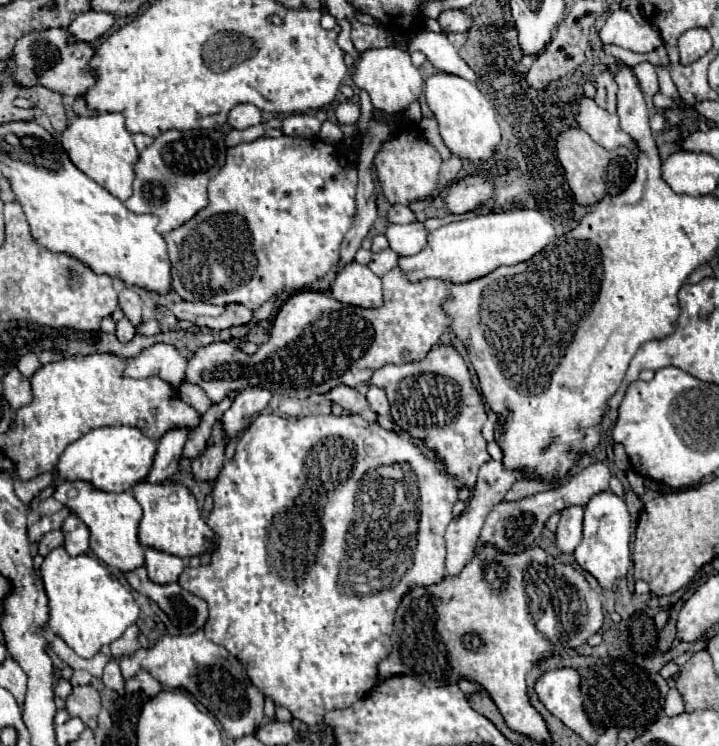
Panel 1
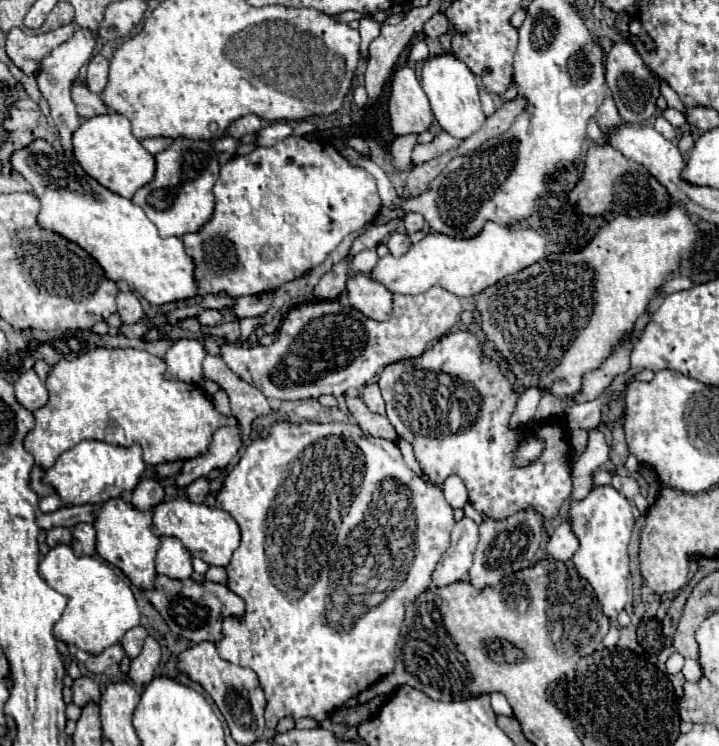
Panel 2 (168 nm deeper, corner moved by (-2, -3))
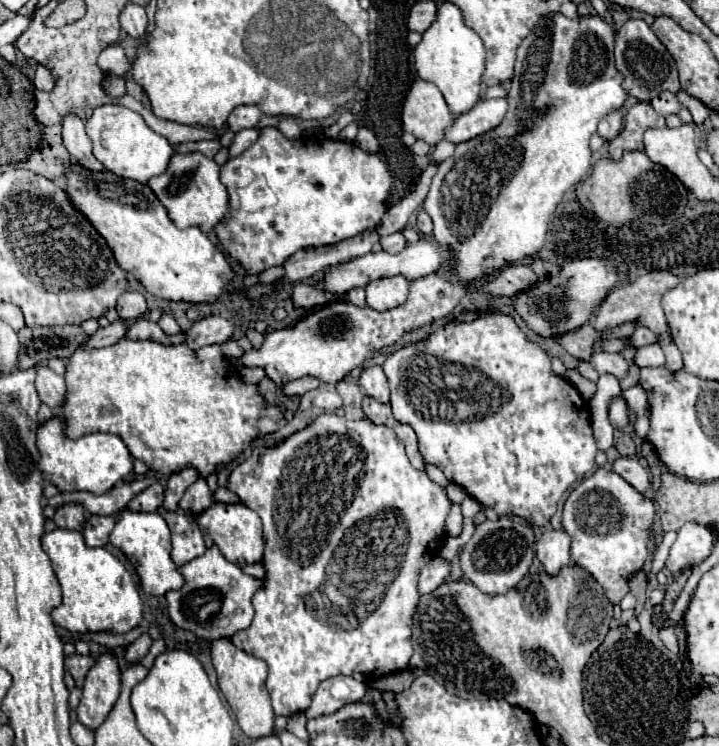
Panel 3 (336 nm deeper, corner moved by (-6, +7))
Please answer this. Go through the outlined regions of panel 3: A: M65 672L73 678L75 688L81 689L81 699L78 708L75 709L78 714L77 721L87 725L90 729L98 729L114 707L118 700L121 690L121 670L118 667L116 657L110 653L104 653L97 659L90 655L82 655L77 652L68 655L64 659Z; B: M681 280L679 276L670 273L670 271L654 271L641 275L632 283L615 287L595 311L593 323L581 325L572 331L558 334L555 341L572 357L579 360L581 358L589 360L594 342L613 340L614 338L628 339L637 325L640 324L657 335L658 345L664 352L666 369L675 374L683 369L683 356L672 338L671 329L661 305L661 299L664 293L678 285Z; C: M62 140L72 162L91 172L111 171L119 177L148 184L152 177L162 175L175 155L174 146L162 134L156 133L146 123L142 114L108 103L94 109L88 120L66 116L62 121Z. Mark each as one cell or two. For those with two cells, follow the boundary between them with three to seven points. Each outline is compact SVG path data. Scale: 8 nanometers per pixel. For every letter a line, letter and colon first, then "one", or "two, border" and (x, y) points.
A: two, border (95, 660), (85, 674), (81, 690)
B: two, border (593, 322), (596, 329), (607, 329), (627, 321), (635, 321), (638, 324)
C: two, border (85, 120), (84, 129), (90, 140), (93, 156), (106, 169)

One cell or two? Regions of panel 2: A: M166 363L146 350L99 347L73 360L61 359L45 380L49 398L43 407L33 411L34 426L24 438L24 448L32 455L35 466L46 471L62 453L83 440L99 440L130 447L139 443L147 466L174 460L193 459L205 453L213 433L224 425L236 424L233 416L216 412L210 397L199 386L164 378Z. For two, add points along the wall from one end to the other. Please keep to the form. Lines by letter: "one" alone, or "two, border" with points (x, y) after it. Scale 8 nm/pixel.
A: one

